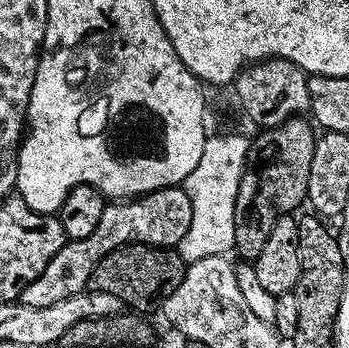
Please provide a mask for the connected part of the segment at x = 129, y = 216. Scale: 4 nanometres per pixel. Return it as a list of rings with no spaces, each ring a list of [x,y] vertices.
[[[181,187],[156,189],[142,197],[114,200],[106,204],[95,231],[91,231],[87,239],[66,240],[51,263],[43,267],[43,275],[23,287],[19,300],[27,307],[51,307],[51,303],[60,303],[62,299],[71,299],[71,295],[84,293],[91,279],[91,271],[95,271],[95,263],[99,263],[103,255],[121,245],[134,243],[177,247],[191,225],[191,215],[191,200]]]

